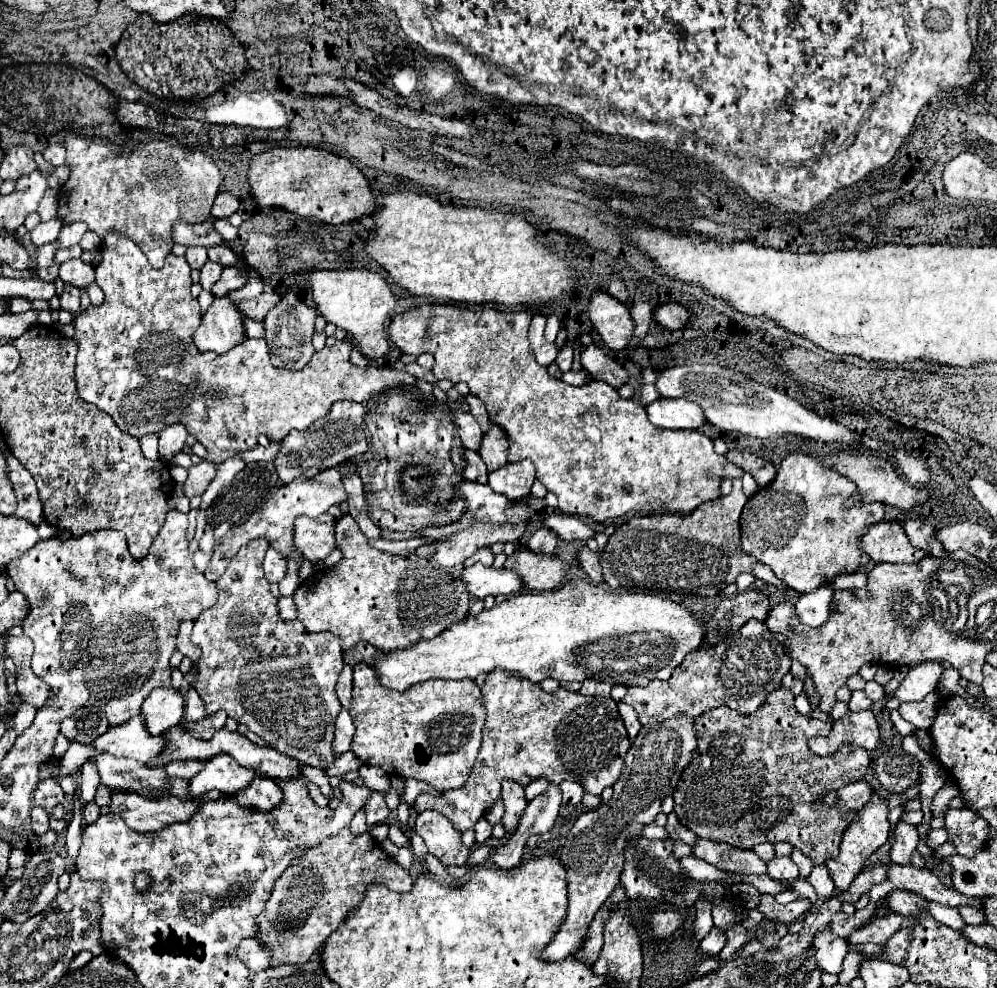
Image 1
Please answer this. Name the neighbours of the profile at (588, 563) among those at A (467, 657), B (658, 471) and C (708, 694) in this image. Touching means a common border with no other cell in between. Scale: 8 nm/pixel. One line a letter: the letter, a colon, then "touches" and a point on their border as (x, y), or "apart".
A: touches (593, 583)
B: apart
C: apart

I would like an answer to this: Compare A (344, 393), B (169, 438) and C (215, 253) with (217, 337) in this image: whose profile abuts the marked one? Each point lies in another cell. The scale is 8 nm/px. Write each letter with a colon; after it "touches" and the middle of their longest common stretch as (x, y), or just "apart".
A: touches (210, 352)
B: apart
C: apart

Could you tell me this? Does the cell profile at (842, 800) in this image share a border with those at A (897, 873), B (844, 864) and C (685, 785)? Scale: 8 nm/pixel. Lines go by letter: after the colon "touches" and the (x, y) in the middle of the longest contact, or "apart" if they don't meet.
A: apart
B: touches (866, 803)
C: touches (838, 790)

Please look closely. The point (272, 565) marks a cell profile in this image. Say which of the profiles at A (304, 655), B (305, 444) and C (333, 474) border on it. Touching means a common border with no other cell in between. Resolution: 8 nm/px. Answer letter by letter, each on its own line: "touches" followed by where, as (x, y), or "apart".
A: touches (263, 567)
B: apart
C: touches (278, 551)

